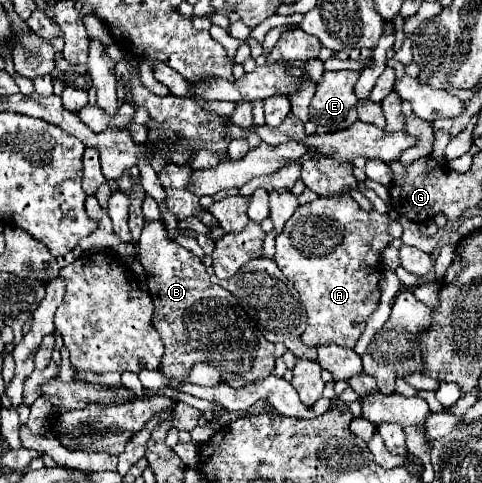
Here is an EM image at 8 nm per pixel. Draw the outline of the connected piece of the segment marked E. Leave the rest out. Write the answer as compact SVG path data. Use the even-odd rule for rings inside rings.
M326 71L320 85L316 85L312 97L312 123L320 135L348 129L358 121L358 99L354 95L358 77L358 71Z

